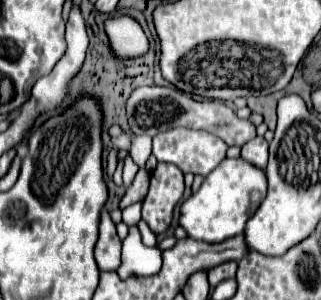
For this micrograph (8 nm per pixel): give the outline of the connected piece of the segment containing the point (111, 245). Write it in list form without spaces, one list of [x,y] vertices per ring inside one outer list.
[[[102,211],[100,239],[94,248],[94,257],[98,261],[100,271],[116,271],[120,267],[120,249],[122,249],[122,239],[116,233],[116,225],[112,223],[110,213]]]

